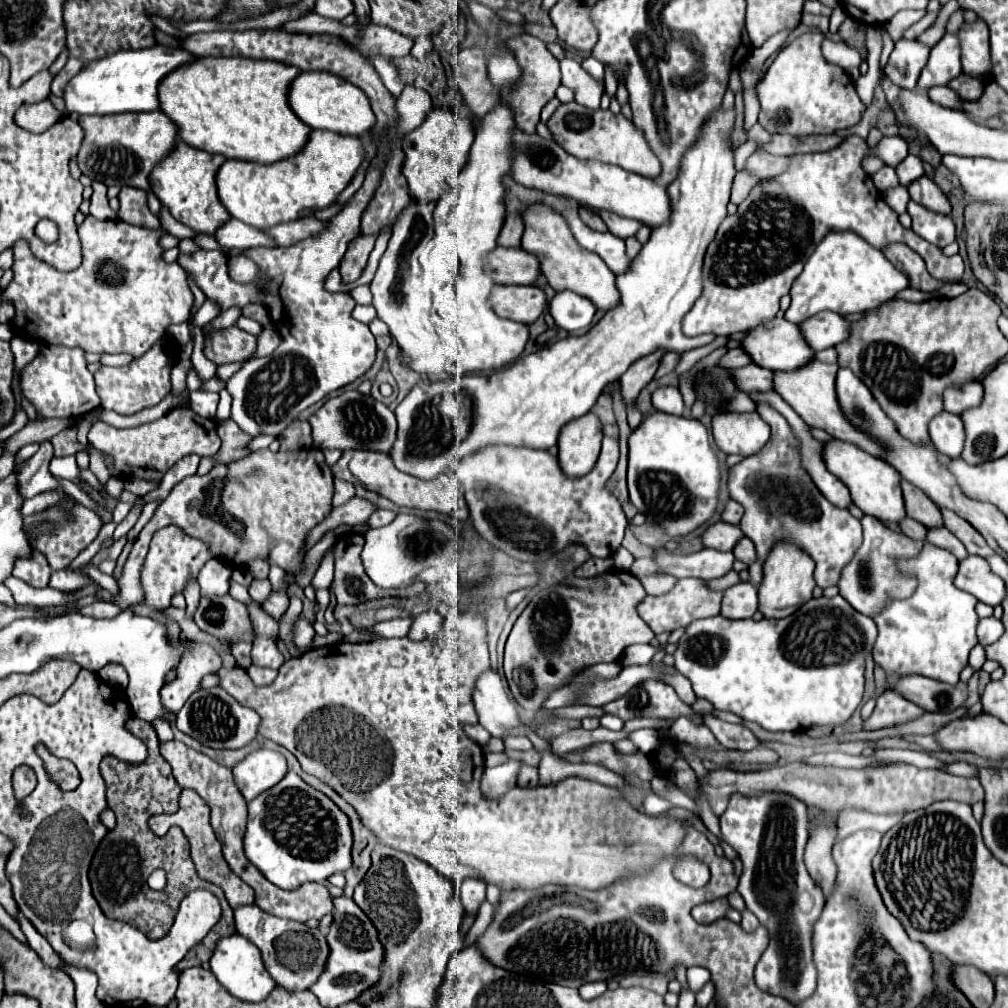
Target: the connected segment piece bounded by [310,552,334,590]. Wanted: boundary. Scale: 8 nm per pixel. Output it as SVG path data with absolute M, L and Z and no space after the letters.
M327 552L324 557L324 562L320 566L320 570L316 570L314 578L312 578L312 586L314 590L320 590L320 588L328 588L330 586L330 580L334 577L334 558L330 552Z

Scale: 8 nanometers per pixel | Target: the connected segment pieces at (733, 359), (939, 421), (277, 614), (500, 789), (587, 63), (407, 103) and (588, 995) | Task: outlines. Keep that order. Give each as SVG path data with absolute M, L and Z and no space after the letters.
M732 348L732 350L728 350L728 354L722 356L720 366L726 366L726 368L742 368L742 366L748 366L750 362L752 362L752 358L746 356L746 352L742 348Z
M940 412L930 422L930 438L938 452L948 458L958 458L964 448L964 424L960 416L950 412Z
M272 592L270 598L262 604L262 608L264 608L264 612L270 614L272 618L280 620L282 614L286 612L286 608L288 608L288 596L286 596L286 592L280 592L280 594L274 594L274 592Z
M508 760L500 766L486 768L484 776L482 776L482 792L488 798L496 798L496 796L504 794L506 790L510 790L516 784L518 768L520 768L518 760Z
M588 56L588 58L582 62L582 68L584 68L592 78L596 78L596 80L602 80L602 78L604 78L604 64L602 64L598 58L594 58L594 56Z
M406 86L402 90L402 94L398 96L396 110L400 116L398 132L408 134L416 126L420 126L422 120L426 118L426 114L432 110L432 100L430 100L428 92L414 88L414 86Z
M586 982L584 986L580 986L580 996L584 1000L592 1000L604 992L606 992L606 982Z

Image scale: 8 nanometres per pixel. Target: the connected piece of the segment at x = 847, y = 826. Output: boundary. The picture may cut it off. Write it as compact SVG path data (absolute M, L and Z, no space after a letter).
M844 808L838 816L838 838L846 838L848 834L860 830L860 828L876 828L886 832L890 826L894 826L904 812L896 816L878 816L874 812L862 810L862 808Z

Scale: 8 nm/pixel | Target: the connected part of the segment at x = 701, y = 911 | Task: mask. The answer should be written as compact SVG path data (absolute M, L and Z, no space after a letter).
M720 898L720 900L714 900L714 902L706 902L706 904L696 906L692 910L692 916L694 918L712 918L712 922L714 922L714 920L722 918L726 914L724 910L728 910L728 908L730 908L728 906L728 900L726 898Z

